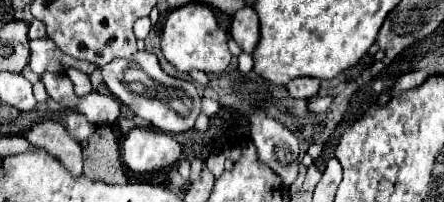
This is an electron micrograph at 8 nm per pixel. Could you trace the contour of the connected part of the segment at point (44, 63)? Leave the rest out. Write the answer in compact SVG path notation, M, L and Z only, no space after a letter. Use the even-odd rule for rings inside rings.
M39 39L31 41L31 61L29 67L33 73L41 75L41 71L57 71L63 73L65 69L73 67L85 74L92 73L98 67L86 61L75 59L59 51L59 47L51 39Z

